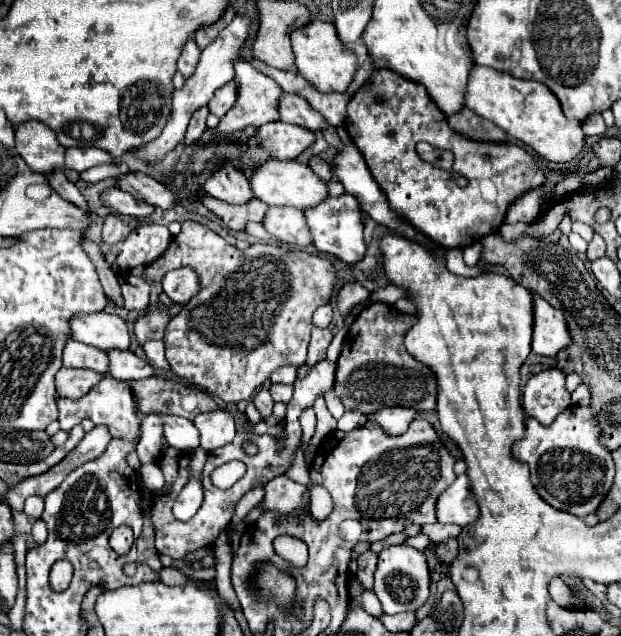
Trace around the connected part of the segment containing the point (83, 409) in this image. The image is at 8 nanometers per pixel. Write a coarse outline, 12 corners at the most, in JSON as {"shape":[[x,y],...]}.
{"shape":[[106,375],[80,399],[58,397],[58,423],[108,425],[136,439],[140,421],[130,387]]}

